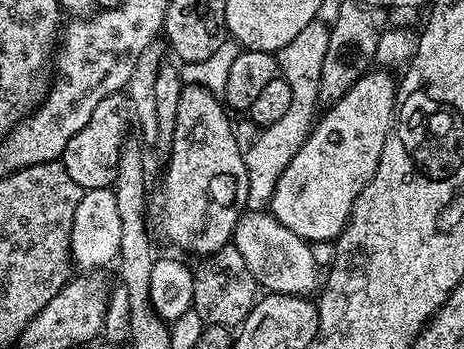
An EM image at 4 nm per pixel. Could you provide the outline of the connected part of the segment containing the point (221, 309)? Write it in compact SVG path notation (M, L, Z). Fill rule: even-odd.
M234 244L223 246L217 252L206 255L193 270L193 300L191 305L208 326L238 328L249 316L257 301L257 283L253 272L245 264L241 252Z

